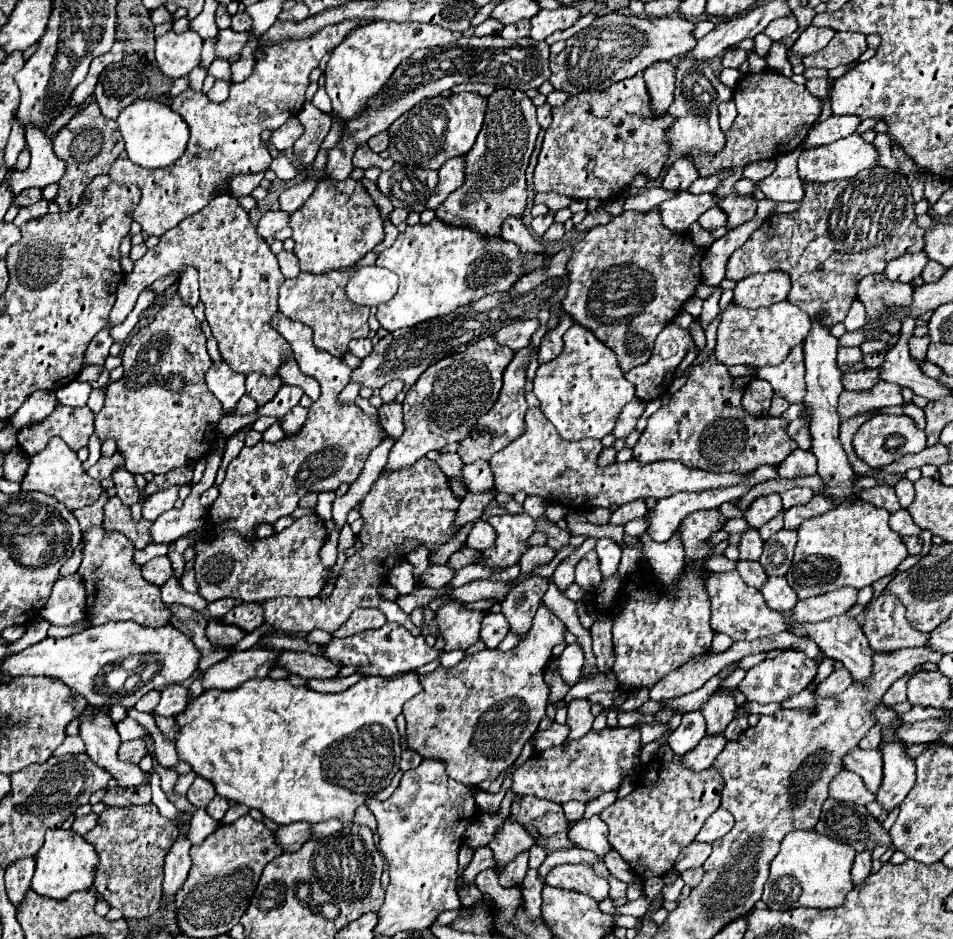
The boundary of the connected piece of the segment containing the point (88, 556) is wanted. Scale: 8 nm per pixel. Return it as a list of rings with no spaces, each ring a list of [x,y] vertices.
[[[91,526],[83,532],[83,562],[77,574],[87,592],[87,620],[99,626],[111,620],[133,620],[141,626],[165,626],[173,616],[171,606],[161,600],[161,590],[141,576],[141,566],[133,562],[133,544],[121,532],[109,532],[103,526]]]

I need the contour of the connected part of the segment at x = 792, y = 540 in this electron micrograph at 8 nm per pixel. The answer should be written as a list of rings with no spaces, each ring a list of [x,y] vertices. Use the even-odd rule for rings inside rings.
[[[787,528],[773,534],[763,544],[763,554],[759,558],[759,564],[765,568],[767,576],[785,576],[787,574],[791,560],[793,560],[795,544],[797,544],[797,530],[787,530]]]

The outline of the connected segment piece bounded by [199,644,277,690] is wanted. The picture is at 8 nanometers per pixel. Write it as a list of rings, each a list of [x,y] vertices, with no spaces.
[[[257,644],[213,664],[209,670],[199,674],[199,680],[205,690],[233,690],[251,678],[265,678],[275,662],[273,656],[277,656],[277,652]]]

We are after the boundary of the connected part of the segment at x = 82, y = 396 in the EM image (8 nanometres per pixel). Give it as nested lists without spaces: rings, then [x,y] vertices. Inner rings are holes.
[[[73,380],[71,384],[67,384],[67,386],[63,386],[63,388],[57,390],[59,404],[71,406],[71,408],[85,406],[87,400],[89,400],[89,394],[91,394],[91,384],[77,382],[77,380]]]

